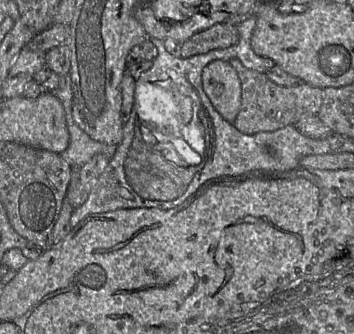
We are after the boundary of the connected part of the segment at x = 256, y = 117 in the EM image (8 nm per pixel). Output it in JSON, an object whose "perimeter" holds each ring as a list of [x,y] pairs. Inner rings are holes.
{"perimeter":[[[236,59],[229,63],[234,68],[241,85],[241,105],[232,125],[241,133],[251,135],[258,132],[271,132],[287,125],[294,125],[302,114],[316,115],[322,104],[322,89],[299,82],[293,87],[278,86],[270,81],[265,73],[245,68]]]}

